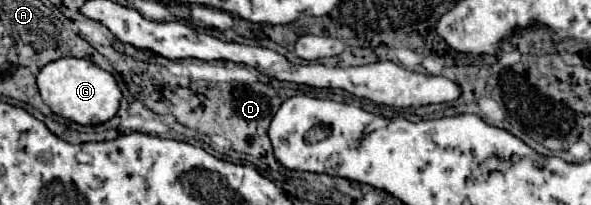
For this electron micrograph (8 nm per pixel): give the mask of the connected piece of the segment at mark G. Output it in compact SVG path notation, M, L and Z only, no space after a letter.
M65 57L47 63L37 75L37 87L45 105L53 113L71 119L79 125L97 125L109 121L117 113L121 101L121 89L115 77L97 67L95 63L89 63L87 59Z

